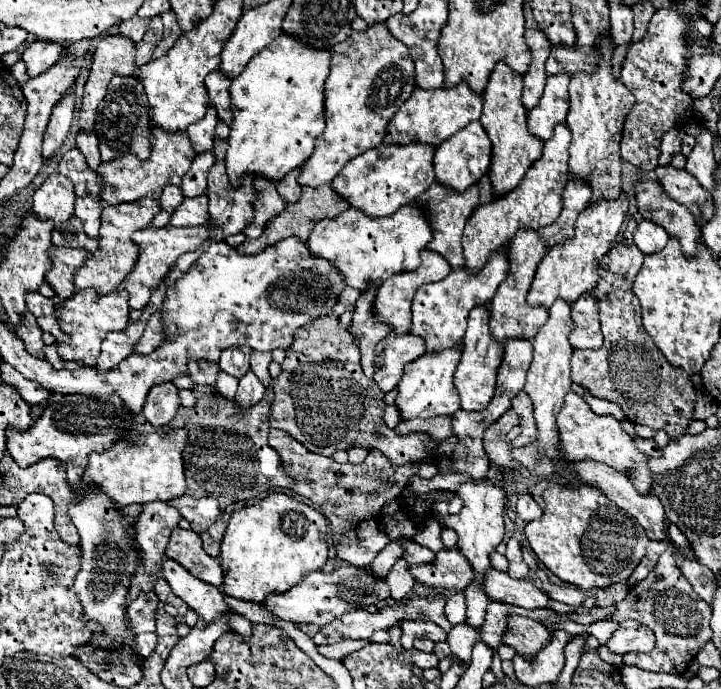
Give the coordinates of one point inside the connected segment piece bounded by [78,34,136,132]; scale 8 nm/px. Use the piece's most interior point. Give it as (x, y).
(115, 56)

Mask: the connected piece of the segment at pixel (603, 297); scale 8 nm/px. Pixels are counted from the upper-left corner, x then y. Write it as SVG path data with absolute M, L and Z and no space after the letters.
M614 244L612 250L598 264L598 284L590 292L600 300L600 324L604 344L600 350L576 350L572 356L572 382L586 388L592 396L610 400L622 408L626 418L634 424L650 426L652 430L666 430L672 438L686 432L692 422L696 390L690 376L682 368L666 362L654 340L642 328L640 304L632 294L634 276L640 272L644 254L632 244Z

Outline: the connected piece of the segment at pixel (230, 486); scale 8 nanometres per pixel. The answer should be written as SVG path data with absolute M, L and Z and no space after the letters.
M198 386L194 396L198 400L196 406L180 406L178 414L168 424L172 428L180 426L188 430L188 440L182 452L186 492L180 498L170 500L170 506L178 508L196 534L202 534L210 524L214 524L226 506L240 500L248 502L252 496L268 490L290 488L294 482L284 472L278 452L268 446L268 414L272 406L270 392L260 404L248 410L228 402L212 386Z

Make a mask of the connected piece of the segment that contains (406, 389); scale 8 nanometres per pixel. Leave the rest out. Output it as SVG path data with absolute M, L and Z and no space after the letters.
M442 350L436 354L424 354L422 358L410 362L404 368L402 380L398 382L398 396L394 400L402 420L412 420L412 418L426 420L434 416L448 416L460 408L458 392L452 384L452 376L458 362L460 362L460 350Z

